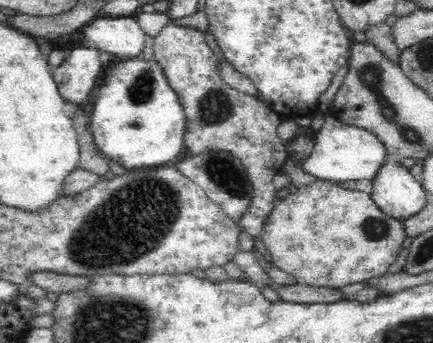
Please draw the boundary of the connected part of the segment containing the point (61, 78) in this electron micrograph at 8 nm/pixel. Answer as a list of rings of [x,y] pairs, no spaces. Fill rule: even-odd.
[[[82,41],[76,43],[72,49],[68,49],[62,63],[54,69],[54,79],[56,80],[59,92],[67,101],[82,104],[86,101],[88,93],[92,91],[92,87],[100,77],[100,65],[106,65],[107,57],[94,45]]]

